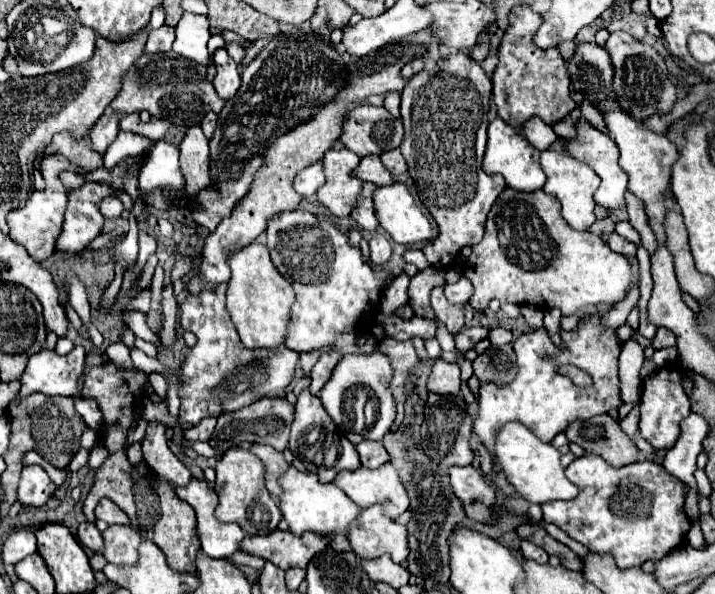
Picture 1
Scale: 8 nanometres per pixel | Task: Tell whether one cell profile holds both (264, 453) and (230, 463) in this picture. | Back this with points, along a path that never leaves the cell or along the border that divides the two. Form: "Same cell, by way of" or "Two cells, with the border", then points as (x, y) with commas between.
Two cells, with the border (249, 451), (261, 460), (265, 471), (265, 488), (269, 491), (271, 498), (277, 502)

